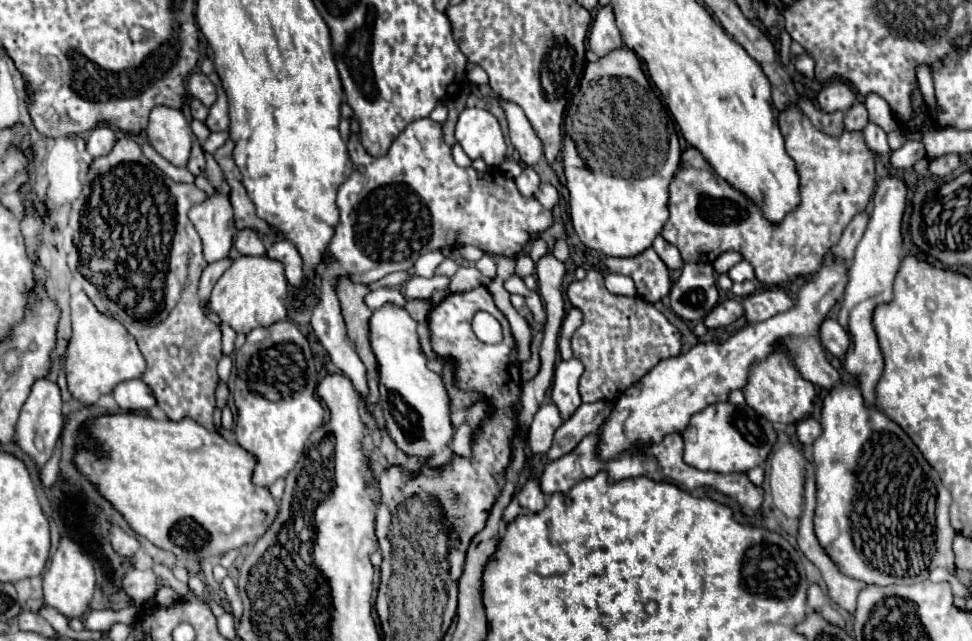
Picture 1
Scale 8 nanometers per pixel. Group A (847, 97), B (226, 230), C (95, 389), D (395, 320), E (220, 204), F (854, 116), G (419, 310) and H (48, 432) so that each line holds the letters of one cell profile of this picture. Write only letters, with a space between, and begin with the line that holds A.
A
B E
C
D
F
G
H

